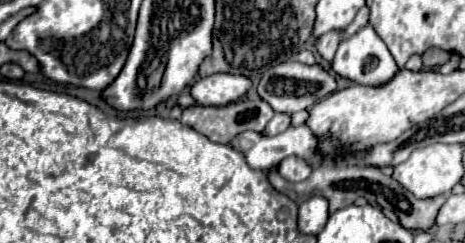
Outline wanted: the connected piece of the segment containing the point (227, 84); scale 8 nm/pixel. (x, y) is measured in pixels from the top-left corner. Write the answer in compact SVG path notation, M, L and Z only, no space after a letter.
M213 74L199 78L191 86L191 98L199 106L225 106L239 100L251 86L249 78L233 74Z

